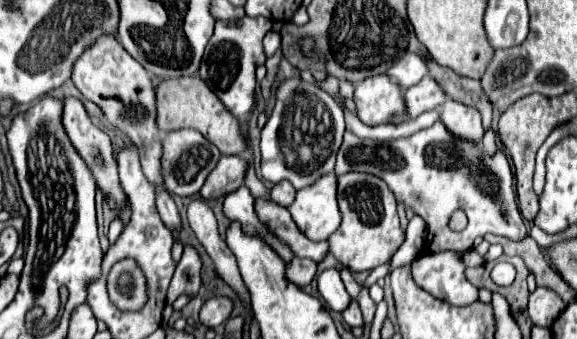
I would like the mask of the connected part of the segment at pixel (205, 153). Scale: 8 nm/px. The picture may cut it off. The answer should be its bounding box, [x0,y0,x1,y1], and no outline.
[163,130,221,196]

